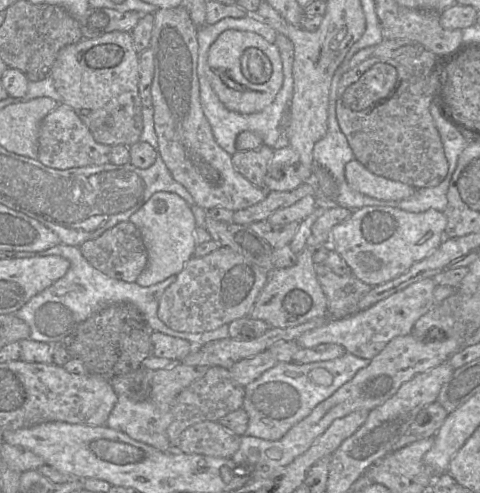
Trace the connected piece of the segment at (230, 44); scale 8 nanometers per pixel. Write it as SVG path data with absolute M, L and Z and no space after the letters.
M226 30L218 36L209 49L207 78L211 88L228 110L240 114L260 112L273 102L283 83L283 67L279 49L275 43L267 42L256 33Z

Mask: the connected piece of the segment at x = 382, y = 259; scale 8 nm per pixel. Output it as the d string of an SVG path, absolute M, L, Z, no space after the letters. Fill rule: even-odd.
M364 206L331 230L330 247L347 262L352 274L375 286L392 280L434 251L445 237L443 211L409 212L396 207Z

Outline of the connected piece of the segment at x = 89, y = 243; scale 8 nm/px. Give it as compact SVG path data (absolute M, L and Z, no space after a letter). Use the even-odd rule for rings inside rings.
M129 220L119 222L99 236L86 240L79 249L93 267L126 282L134 282L147 264L148 253L141 233Z

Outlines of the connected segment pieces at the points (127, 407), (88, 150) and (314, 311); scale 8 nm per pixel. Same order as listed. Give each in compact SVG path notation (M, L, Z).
M174 362L171 367L153 370L150 396L142 402L134 402L127 397L118 397L106 425L162 452L172 450L172 444L167 436L167 428L172 421L173 403L184 388L204 376L208 368L207 366L185 365L182 362Z
M58 103L41 121L38 136L38 160L53 169L100 165L109 162L111 147L97 143L75 111L65 103Z
M312 235L304 249L298 254L295 265L287 268L274 268L269 273L267 282L248 314L250 317L264 320L271 327L286 328L327 314L327 298L317 279L312 259L311 246L318 243Z

